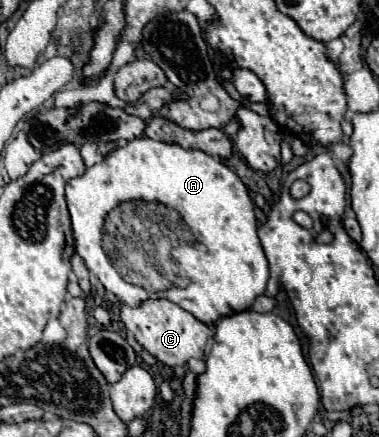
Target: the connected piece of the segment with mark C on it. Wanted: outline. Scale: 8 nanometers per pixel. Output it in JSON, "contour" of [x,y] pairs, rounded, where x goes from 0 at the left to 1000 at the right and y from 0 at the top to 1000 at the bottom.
{"contour":[[[383,686],[356,705],[319,696],[319,732],[340,760],[361,773],[361,783],[420,828],[441,838],[478,838],[499,819],[536,819],[536,796],[557,755],[546,741],[525,737],[509,719],[456,696],[451,686]]]}

